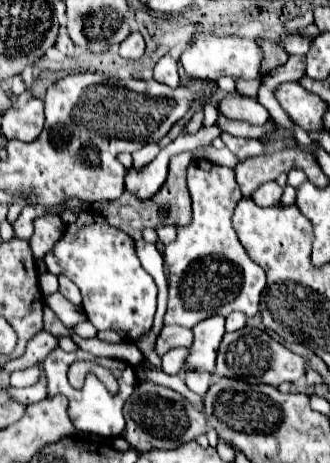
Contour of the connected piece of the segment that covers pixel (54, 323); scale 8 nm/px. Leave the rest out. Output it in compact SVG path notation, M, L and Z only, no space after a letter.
M46 305L46 313L44 313L44 329L48 333L52 333L54 337L60 337L60 335L70 335L70 329L62 325L62 321L54 315L54 311Z

